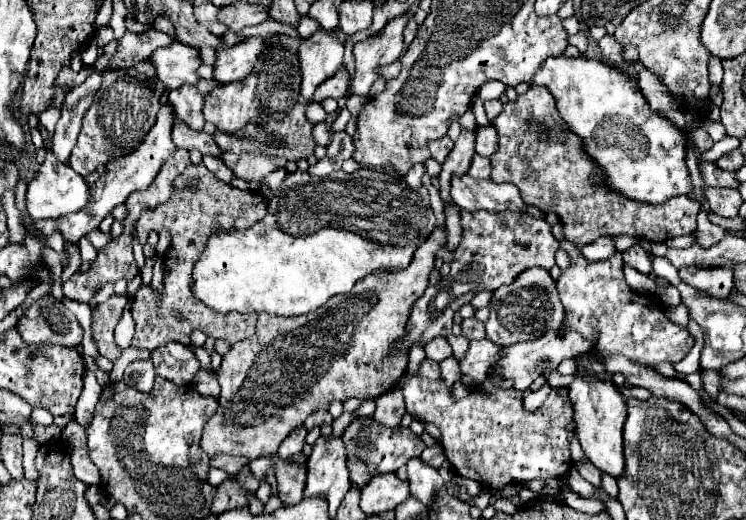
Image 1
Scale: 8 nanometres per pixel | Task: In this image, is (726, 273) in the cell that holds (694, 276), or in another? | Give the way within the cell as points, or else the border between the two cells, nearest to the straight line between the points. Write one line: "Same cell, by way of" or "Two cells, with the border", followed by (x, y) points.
Same cell, by way of (710, 280)

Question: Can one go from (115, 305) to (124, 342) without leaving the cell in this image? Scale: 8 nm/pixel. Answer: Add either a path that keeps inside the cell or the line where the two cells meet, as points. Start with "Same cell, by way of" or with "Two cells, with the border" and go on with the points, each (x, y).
Two cells, with the border (123, 351), (120, 349), (120, 346), (118, 346), (118, 344), (115, 342), (114, 333), (115, 328), (122, 317), (124, 309), (129, 307)

